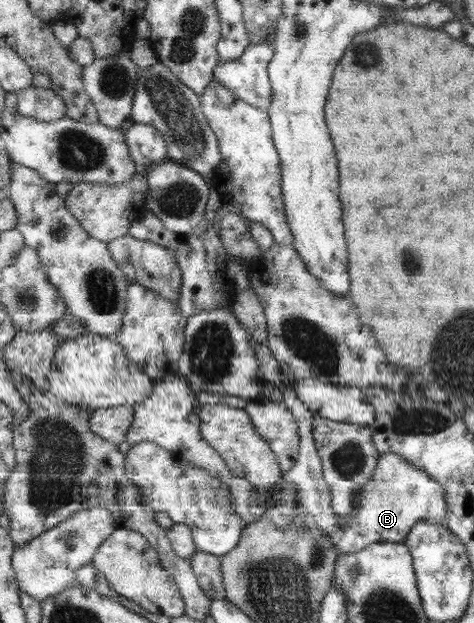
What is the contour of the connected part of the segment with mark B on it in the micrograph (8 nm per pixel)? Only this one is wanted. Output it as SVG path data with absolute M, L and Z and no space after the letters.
M394 453L378 456L375 465L373 478L362 486L357 496L358 508L351 519L342 524L343 536L337 543L340 552L352 554L382 542L403 543L413 524L418 521L445 525L445 492L434 479Z

